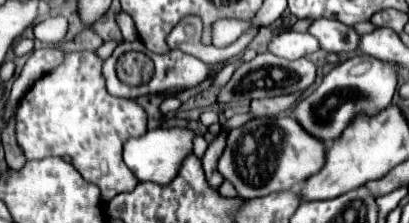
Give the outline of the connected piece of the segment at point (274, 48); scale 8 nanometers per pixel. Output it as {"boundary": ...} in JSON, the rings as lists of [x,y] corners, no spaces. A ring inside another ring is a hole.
{"boundary":[[[292,30],[280,34],[268,46],[270,54],[286,58],[286,60],[298,60],[316,50],[320,50],[320,46],[314,36],[310,36],[308,32],[292,32]]]}

